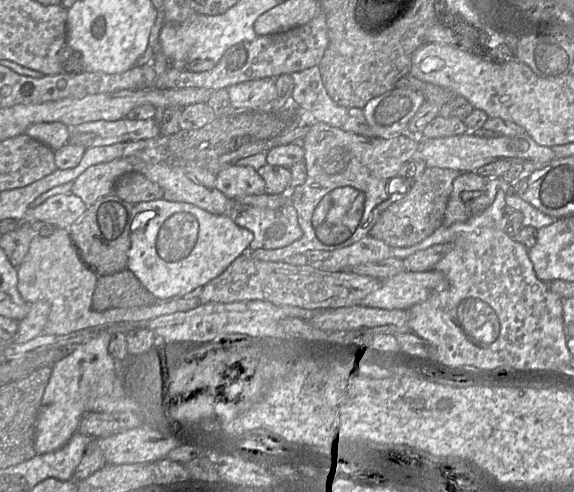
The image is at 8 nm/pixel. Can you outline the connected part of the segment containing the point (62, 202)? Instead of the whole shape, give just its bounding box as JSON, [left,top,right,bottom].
[26,194,86,229]

